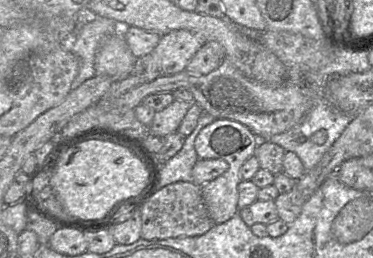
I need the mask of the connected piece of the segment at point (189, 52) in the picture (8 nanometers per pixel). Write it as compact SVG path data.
M185 29L173 30L161 35L153 51L159 63L161 75L184 71L204 42L200 36Z

